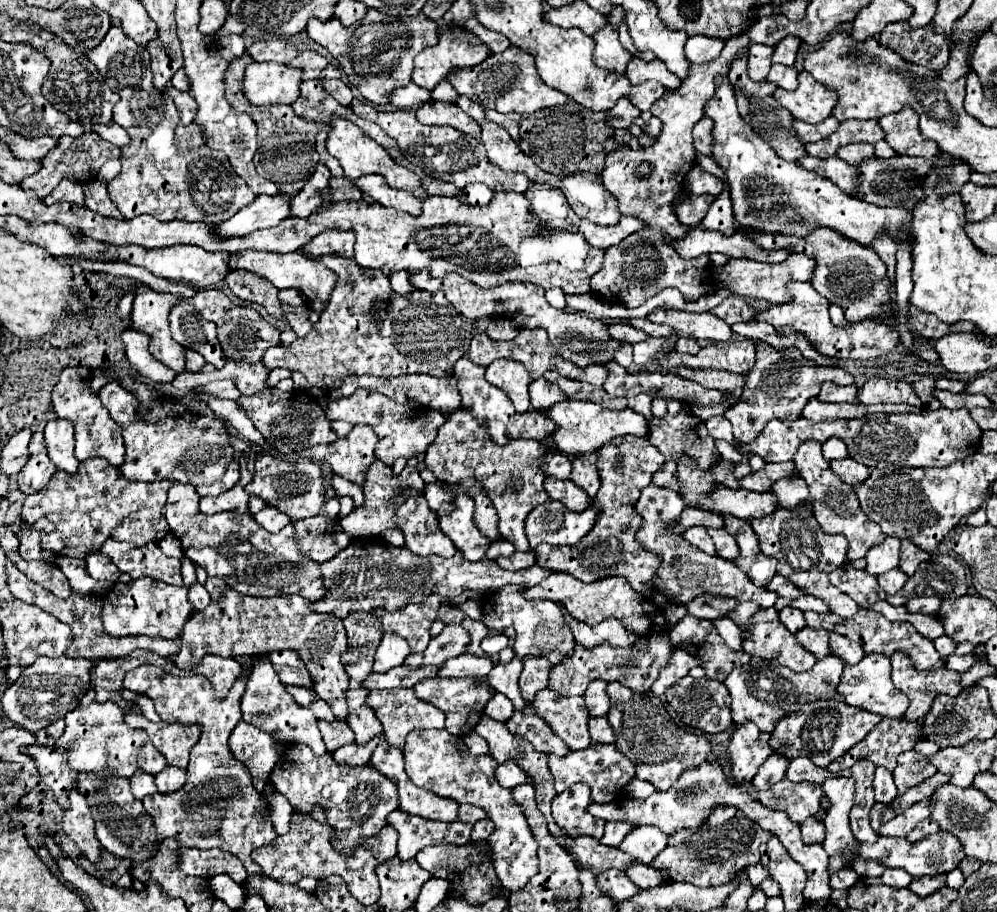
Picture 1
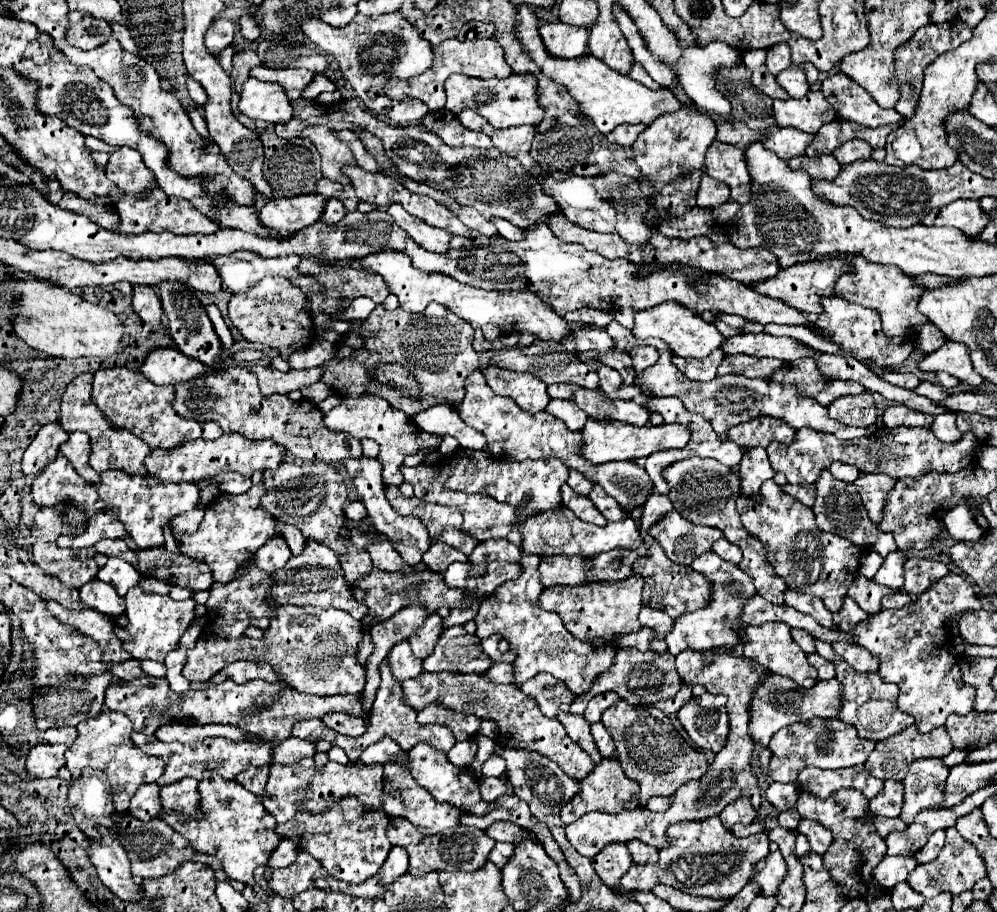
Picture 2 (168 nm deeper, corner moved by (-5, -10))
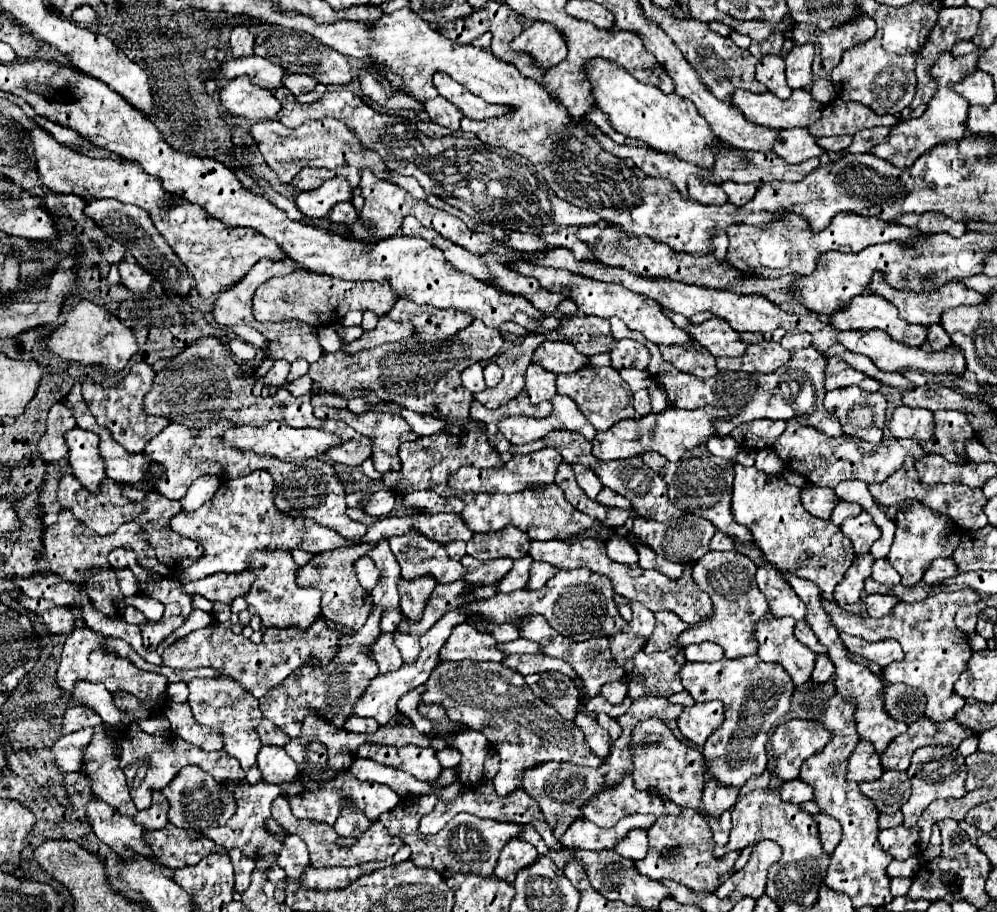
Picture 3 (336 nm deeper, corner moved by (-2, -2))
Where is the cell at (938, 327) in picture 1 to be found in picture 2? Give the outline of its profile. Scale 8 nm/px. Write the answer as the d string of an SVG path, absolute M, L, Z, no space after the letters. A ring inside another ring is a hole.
M931 322L923 326L919 340L921 340L921 348L923 348L925 354L935 352L937 348L943 346L943 342L947 342L947 338L945 338L945 336L939 332L939 328L935 328Z

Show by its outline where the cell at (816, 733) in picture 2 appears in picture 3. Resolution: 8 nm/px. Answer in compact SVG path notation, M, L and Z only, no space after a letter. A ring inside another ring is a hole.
M786 720L786 722L782 722L770 736L772 756L774 756L774 764L776 764L776 776L780 780L798 778L800 764L808 756L814 756L816 752L822 752L830 738L832 738L832 732L824 730L824 726L820 726L818 720Z

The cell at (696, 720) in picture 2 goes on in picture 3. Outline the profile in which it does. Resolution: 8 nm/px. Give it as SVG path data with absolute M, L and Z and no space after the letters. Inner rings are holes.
M718 700L712 702L696 702L694 706L686 706L678 718L680 732L694 744L702 746L712 732L720 728L724 722L724 708Z

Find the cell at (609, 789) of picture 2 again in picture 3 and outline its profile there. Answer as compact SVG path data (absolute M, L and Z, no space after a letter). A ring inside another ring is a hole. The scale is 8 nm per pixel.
M624 774L618 784L596 792L596 796L592 796L592 800L588 800L588 804L584 804L584 808L580 810L584 818L592 820L602 828L610 828L620 818L634 812L656 816L666 814L660 798L650 796L648 792L640 792L628 774Z

